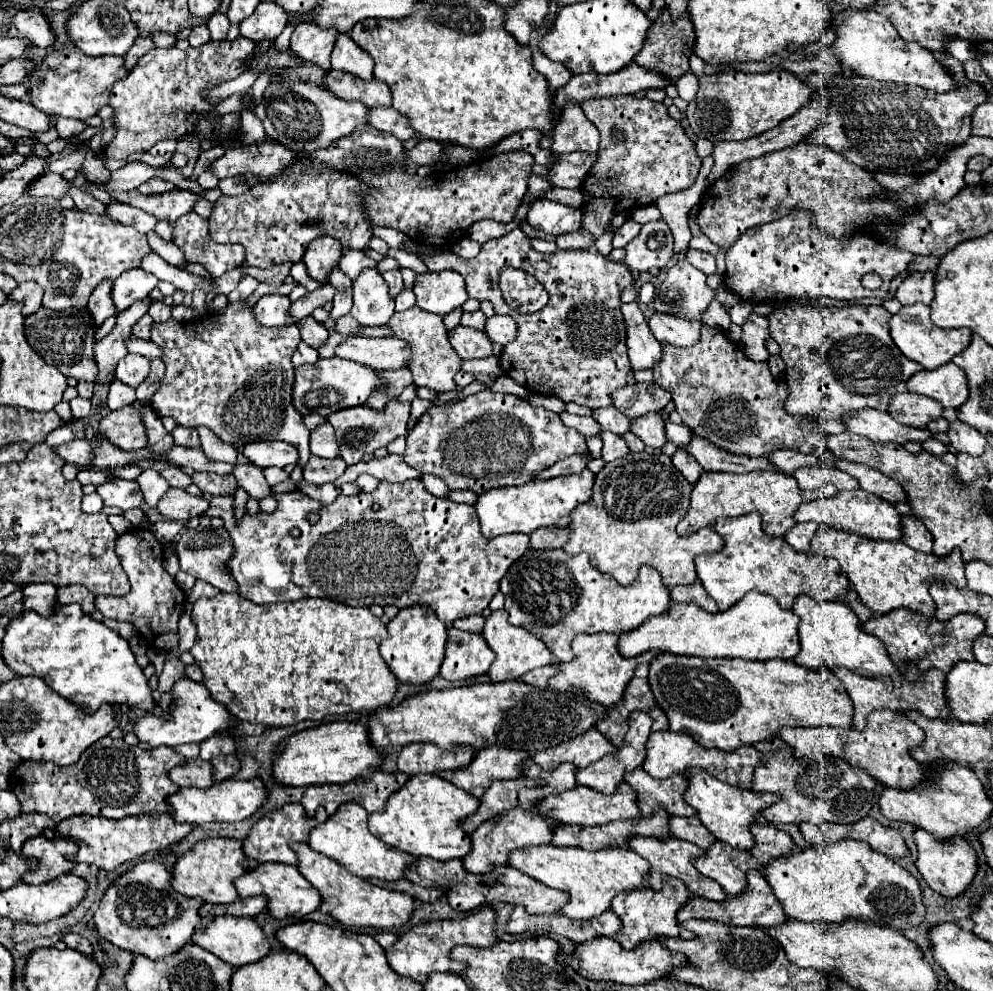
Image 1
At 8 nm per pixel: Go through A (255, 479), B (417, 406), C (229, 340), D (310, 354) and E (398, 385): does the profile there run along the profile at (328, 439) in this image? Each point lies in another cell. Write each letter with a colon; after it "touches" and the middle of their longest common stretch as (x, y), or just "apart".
A: apart
B: apart
C: touches (309, 440)
D: apart
E: apart

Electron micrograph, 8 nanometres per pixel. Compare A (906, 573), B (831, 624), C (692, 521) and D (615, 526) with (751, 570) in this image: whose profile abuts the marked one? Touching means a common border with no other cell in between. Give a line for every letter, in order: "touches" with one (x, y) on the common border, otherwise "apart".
A: touches (840, 566)
B: touches (814, 598)
C: touches (760, 523)
D: touches (709, 552)

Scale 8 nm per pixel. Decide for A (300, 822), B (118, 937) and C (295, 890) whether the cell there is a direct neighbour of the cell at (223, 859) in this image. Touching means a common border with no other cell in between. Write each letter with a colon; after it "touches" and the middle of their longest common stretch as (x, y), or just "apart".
A: touches (242, 848)
B: touches (180, 893)
C: touches (234, 885)

